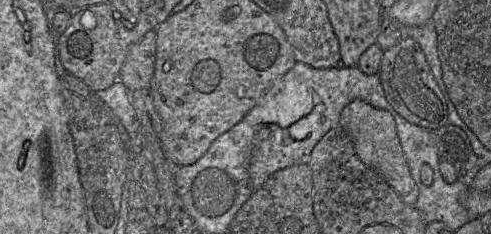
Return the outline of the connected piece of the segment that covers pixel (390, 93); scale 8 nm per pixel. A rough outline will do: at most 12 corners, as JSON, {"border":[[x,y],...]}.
{"border":[[410,37],[384,52],[388,103],[411,124],[448,124],[446,100]]}

